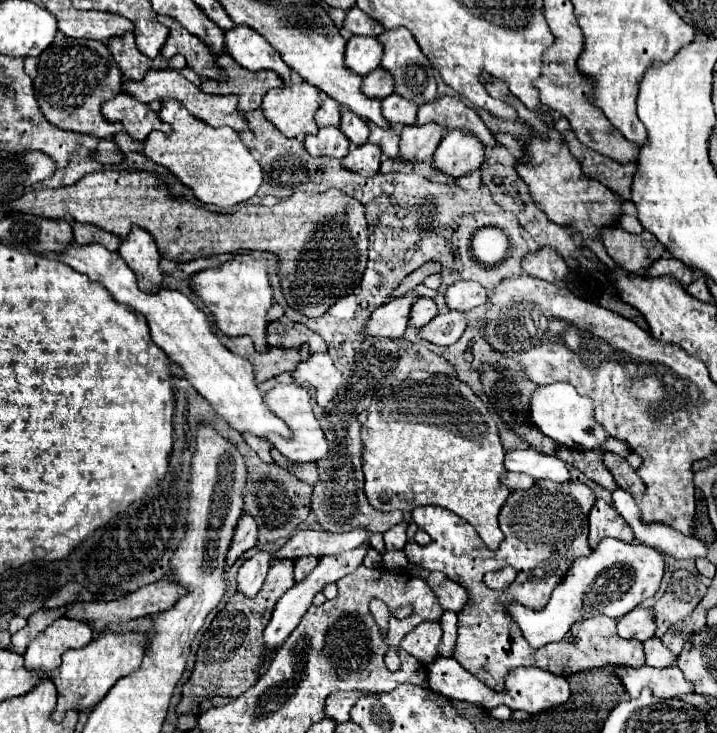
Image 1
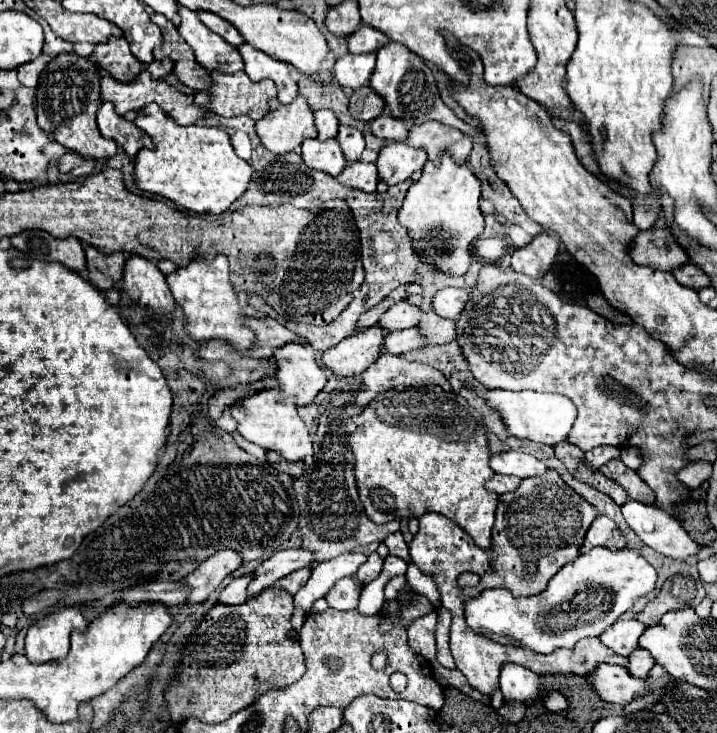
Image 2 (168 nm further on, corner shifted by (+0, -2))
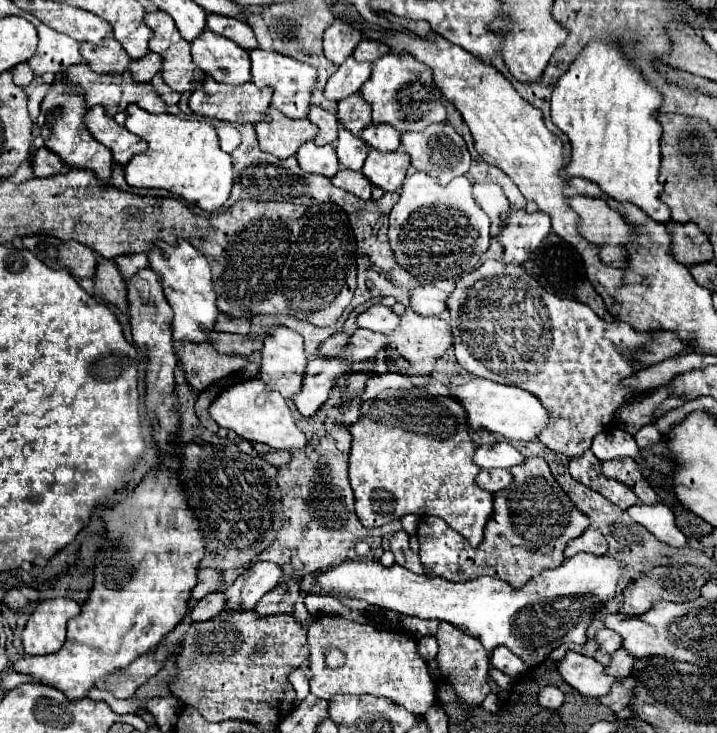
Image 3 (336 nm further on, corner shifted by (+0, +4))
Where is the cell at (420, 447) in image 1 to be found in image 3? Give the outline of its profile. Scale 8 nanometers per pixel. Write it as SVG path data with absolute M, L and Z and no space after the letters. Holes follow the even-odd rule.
M420 390L420 398L416 400L412 400L408 392L390 400L372 398L360 404L358 422L350 424L348 432L352 434L350 484L356 500L356 516L364 528L384 526L406 514L440 516L450 528L462 534L472 548L482 542L484 526L492 514L492 494L476 484L480 472L472 460L476 444L466 432L466 416L462 416L460 404L454 404L448 396L428 396L424 390Z

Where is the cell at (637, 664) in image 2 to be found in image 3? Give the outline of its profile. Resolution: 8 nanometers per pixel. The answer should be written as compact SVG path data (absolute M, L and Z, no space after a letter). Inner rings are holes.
M620 648L612 654L610 664L606 666L606 674L614 676L614 678L626 678L632 672L632 664L634 664L634 656L630 656L628 652L622 652L622 648Z

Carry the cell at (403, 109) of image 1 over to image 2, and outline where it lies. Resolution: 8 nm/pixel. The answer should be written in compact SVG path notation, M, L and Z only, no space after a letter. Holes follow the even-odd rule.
M380 114L370 122L372 134L386 140L406 140L408 138L408 122L400 118L392 118L390 114Z

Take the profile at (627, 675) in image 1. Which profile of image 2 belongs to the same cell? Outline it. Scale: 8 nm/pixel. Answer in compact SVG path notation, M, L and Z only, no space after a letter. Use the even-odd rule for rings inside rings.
M602 664L588 678L592 680L600 698L606 702L616 702L624 706L624 704L630 704L634 696L650 694L646 680L632 676L624 666Z

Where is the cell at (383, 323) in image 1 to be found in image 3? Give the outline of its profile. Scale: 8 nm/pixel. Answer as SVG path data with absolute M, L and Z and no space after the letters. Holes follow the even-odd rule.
M314 358L308 362L304 380L302 380L302 392L292 398L296 404L296 410L308 418L316 414L316 410L328 400L330 390L334 384L344 378L350 370L350 364L338 360L338 358Z

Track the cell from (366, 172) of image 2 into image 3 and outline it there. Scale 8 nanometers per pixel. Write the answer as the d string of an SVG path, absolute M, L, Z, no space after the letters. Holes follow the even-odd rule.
M340 168L338 174L332 178L332 184L362 200L372 198L372 184L362 176L362 172L350 172L348 168Z

